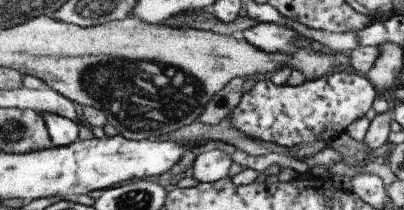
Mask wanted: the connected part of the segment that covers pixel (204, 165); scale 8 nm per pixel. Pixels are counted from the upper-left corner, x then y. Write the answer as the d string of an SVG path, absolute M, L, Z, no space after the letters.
M216 149L203 152L193 164L192 177L198 183L215 183L228 174L232 160L226 153Z

